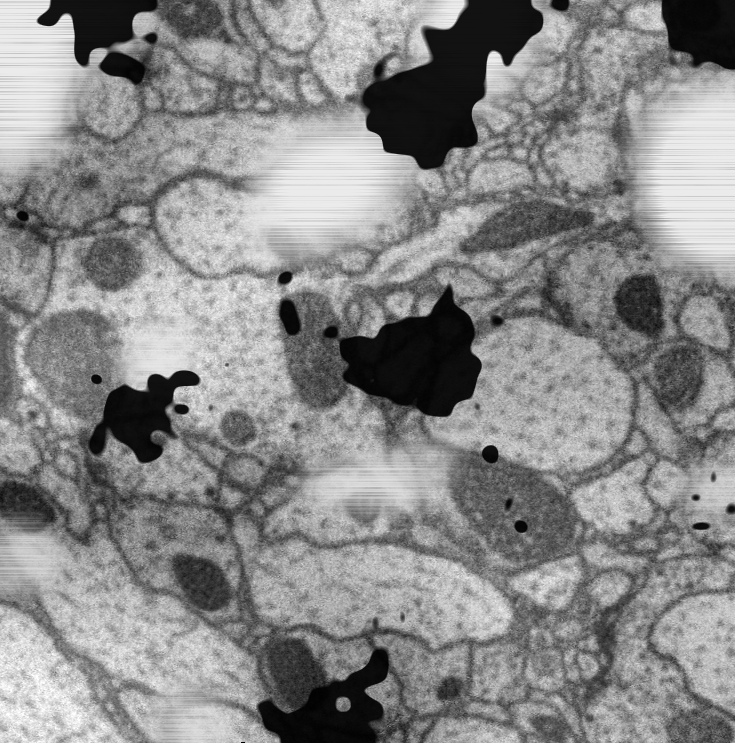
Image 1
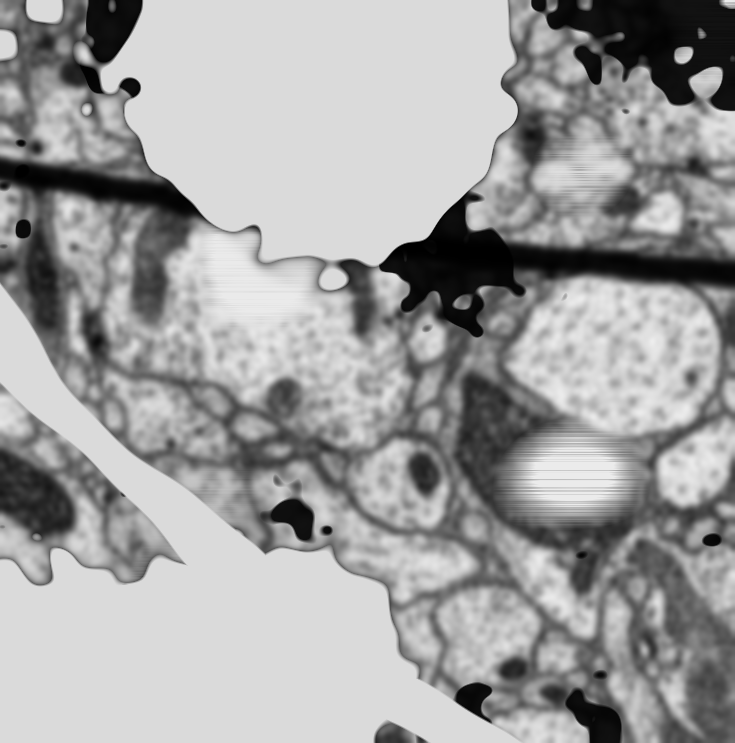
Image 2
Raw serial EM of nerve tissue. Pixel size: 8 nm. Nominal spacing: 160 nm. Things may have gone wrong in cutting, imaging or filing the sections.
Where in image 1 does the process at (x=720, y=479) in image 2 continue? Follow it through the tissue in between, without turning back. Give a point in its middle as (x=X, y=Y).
(x=616, y=504)

